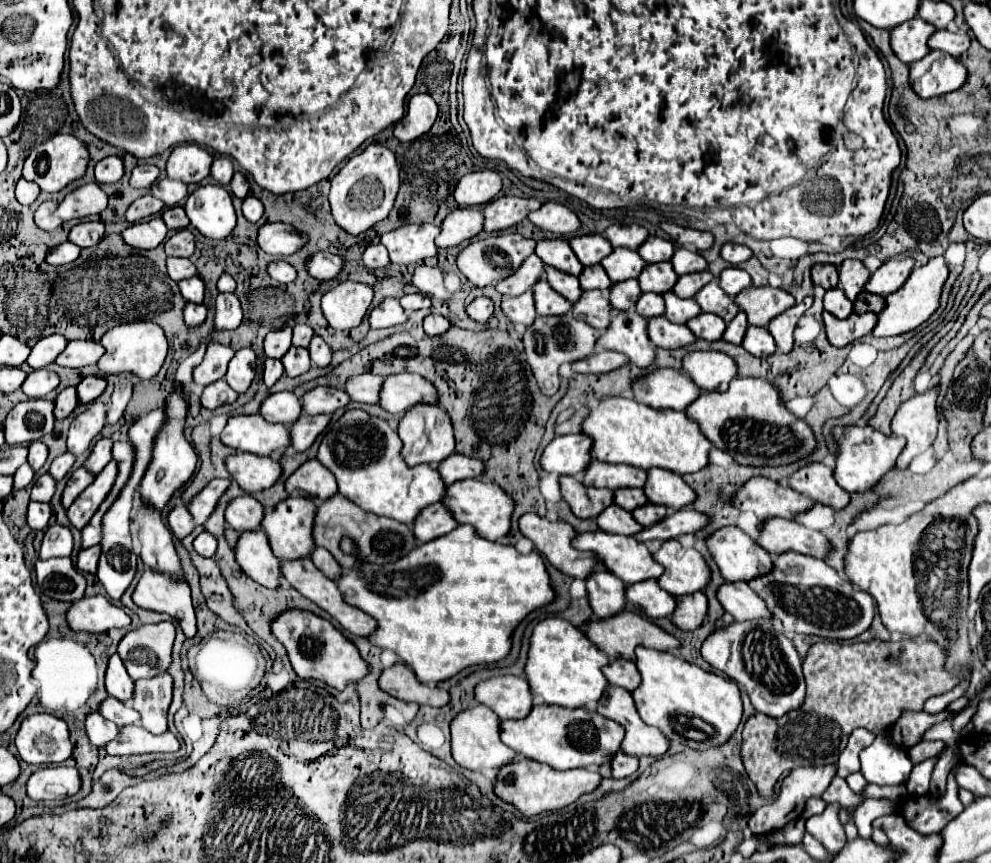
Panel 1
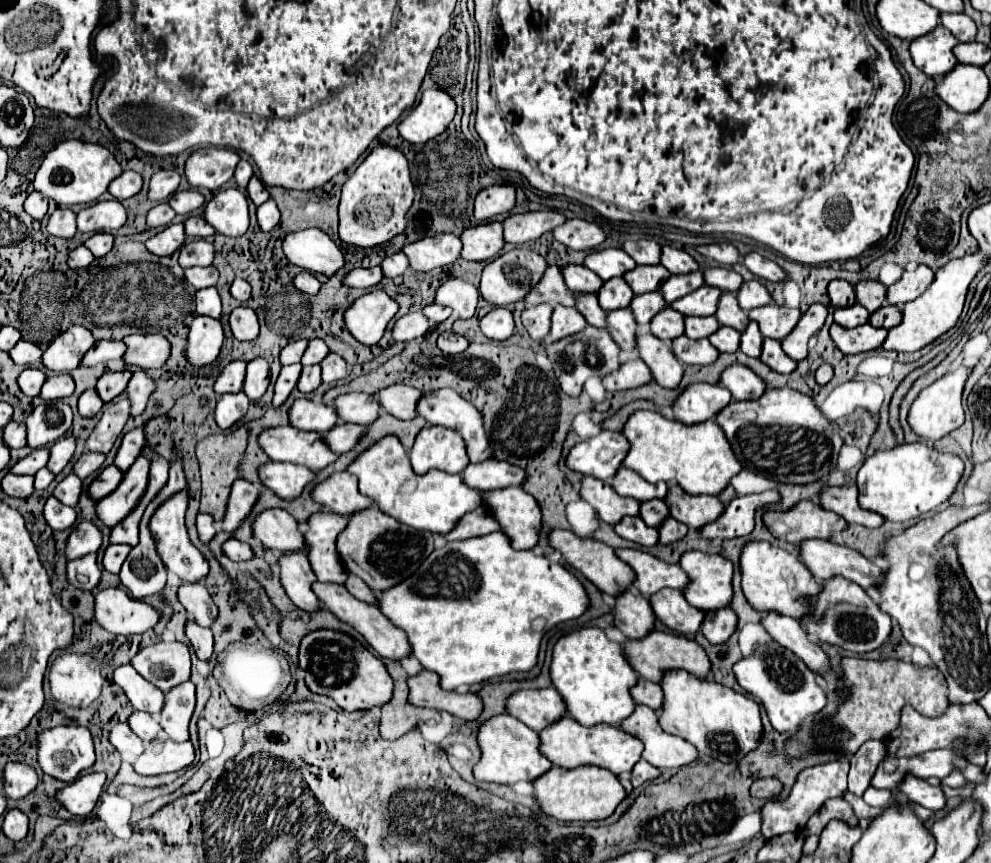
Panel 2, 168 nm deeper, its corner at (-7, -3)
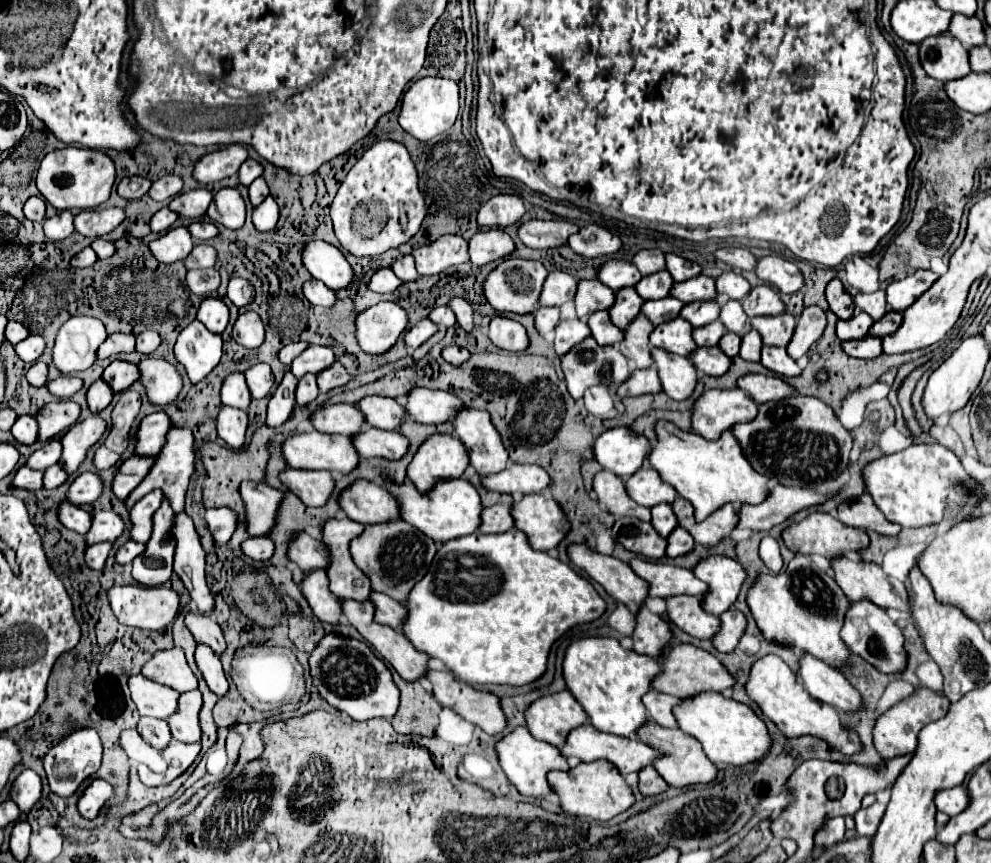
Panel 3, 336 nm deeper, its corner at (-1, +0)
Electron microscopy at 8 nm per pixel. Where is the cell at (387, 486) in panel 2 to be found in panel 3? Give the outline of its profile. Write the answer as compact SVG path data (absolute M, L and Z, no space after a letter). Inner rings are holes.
M456 478L450 482L438 482L438 486L430 494L418 494L418 490L412 486L410 480L406 480L404 484L398 484L398 486L392 482L384 482L384 486L394 496L398 496L402 520L406 520L412 526L416 526L418 530L422 530L434 542L444 544L448 540L454 540L454 538L466 536L466 534L474 534L480 530L482 502L480 502L476 488L464 478Z

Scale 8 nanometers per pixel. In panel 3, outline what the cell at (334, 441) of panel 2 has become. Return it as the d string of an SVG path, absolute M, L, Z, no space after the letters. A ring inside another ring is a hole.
M366 428L358 438L352 438L360 458L386 458L386 460L400 460L408 448L410 442L400 432L388 432L378 428Z

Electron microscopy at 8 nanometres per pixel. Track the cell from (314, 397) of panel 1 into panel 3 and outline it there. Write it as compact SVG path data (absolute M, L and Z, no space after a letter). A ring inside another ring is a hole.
M368 396L358 402L358 408L366 414L366 424L380 430L398 430L406 416L402 404L384 396Z

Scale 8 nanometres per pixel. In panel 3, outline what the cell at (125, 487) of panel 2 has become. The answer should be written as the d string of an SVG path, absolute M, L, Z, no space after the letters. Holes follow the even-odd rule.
M172 428L168 438L166 438L166 446L162 448L162 454L158 454L158 464L154 464L154 470L150 470L150 474L146 476L146 482L142 482L142 486L138 486L138 490L134 490L134 494L130 494L128 500L124 500L124 504L128 508L132 508L134 500L138 502L138 498L142 498L144 494L160 488L166 496L166 500L170 502L172 510L184 512L184 498L186 498L186 490L190 484L190 478L196 470L196 448L194 448L194 434L188 428Z

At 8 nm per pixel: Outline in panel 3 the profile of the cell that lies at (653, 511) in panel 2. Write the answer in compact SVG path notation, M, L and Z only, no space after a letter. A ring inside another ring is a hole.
M654 506L652 524L662 538L668 538L668 534L678 526L678 518L674 516L672 506Z

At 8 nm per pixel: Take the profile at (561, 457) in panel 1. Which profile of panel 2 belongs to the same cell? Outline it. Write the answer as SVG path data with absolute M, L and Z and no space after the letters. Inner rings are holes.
M600 431L596 437L584 443L576 443L566 455L564 465L570 471L608 481L612 473L616 473L616 469L620 467L626 451L628 441L624 441L622 433Z

